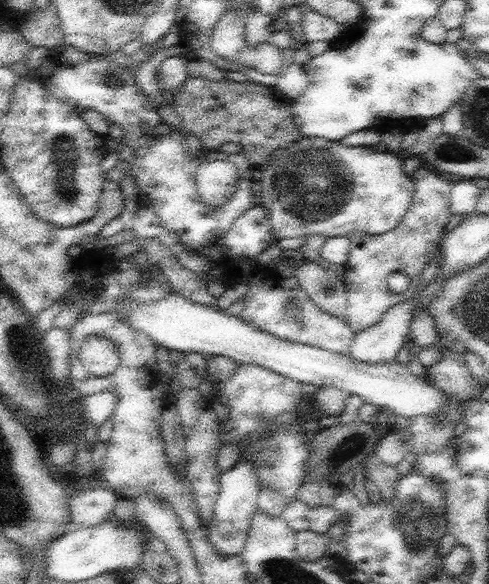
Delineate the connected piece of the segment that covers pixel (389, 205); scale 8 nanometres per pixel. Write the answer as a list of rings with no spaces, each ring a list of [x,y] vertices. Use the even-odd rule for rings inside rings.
[[[301,137],[283,148],[283,154],[272,157],[256,185],[262,195],[262,204],[269,211],[271,228],[279,239],[298,236],[323,235],[327,239],[359,231],[364,235],[378,235],[393,230],[411,206],[415,181],[404,171],[404,162],[396,153],[376,152],[375,148],[359,146],[350,148],[341,142],[323,138]]]

